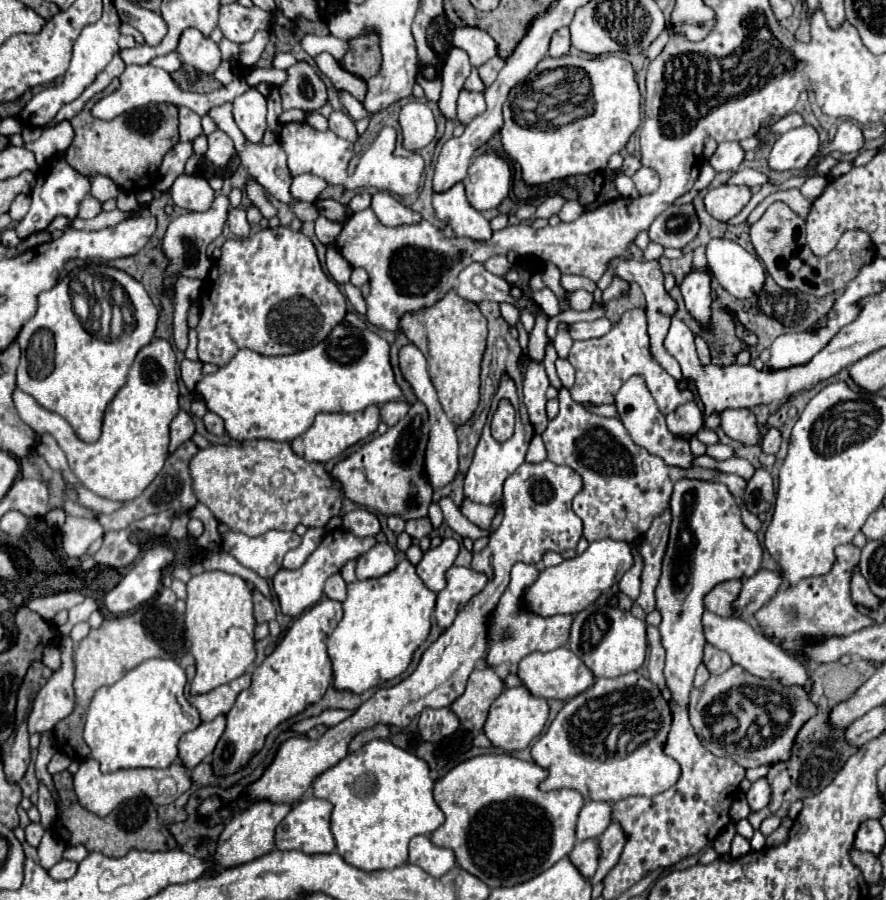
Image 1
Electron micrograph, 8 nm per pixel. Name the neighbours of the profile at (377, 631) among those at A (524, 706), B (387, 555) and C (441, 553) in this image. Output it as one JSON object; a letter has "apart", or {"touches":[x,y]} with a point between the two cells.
{"A":"apart","B":{"touches":[380,575]},"C":{"touches":[423,582]}}

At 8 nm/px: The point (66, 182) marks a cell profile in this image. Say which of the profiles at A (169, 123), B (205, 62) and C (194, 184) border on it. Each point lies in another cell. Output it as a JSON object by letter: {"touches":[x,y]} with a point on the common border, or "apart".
{"A":{"touches":[75,169]},"B":"apart","C":"apart"}

